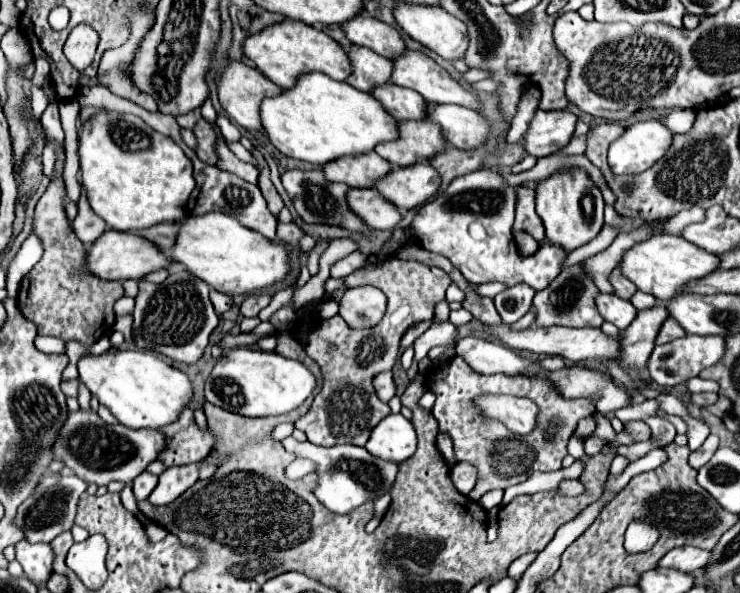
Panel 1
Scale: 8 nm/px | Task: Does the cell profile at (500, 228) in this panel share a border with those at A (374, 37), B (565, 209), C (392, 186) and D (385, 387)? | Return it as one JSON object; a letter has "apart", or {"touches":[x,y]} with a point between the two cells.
{"A":"apart","B":{"touches":[559,247]},"C":{"touches":[429,200]},"D":"apart"}

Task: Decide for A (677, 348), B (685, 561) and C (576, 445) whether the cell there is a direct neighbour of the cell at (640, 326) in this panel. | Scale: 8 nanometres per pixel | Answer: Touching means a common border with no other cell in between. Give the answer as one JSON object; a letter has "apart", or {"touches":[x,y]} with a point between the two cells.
{"A":{"touches":[649,356]},"B":"apart","C":"apart"}

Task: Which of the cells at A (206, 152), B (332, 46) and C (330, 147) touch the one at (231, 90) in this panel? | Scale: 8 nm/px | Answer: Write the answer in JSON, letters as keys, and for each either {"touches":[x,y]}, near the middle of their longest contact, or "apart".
{"A":"apart","B":{"touches":[263,74]},"C":{"touches":[260,105]}}

